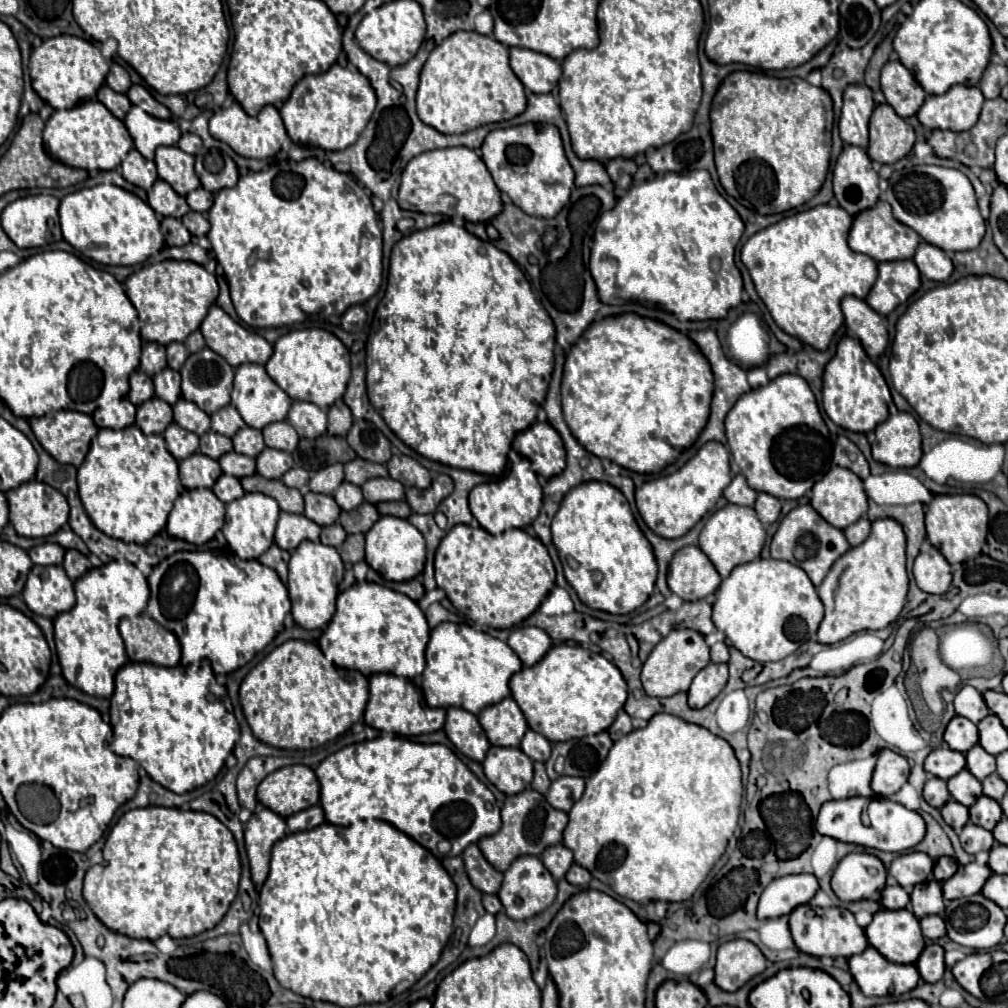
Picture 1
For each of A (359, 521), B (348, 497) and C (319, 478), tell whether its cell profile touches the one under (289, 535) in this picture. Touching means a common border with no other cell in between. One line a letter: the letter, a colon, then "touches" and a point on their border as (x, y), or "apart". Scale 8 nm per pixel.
A: apart
B: apart
C: apart

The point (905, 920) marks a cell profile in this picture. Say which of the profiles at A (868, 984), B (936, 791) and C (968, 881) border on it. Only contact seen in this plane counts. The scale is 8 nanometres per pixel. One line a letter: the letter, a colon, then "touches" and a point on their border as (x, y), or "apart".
A: touches (887, 958)
B: apart
C: apart

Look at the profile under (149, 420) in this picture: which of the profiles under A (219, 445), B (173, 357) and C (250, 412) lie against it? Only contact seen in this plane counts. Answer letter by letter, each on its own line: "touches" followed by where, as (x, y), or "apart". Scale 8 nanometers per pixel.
A: apart
B: apart
C: apart

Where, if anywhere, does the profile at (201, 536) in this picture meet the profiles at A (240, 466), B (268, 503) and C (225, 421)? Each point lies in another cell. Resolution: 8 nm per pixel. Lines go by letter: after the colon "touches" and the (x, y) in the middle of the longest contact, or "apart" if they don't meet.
A: apart
B: touches (224, 518)
C: apart

